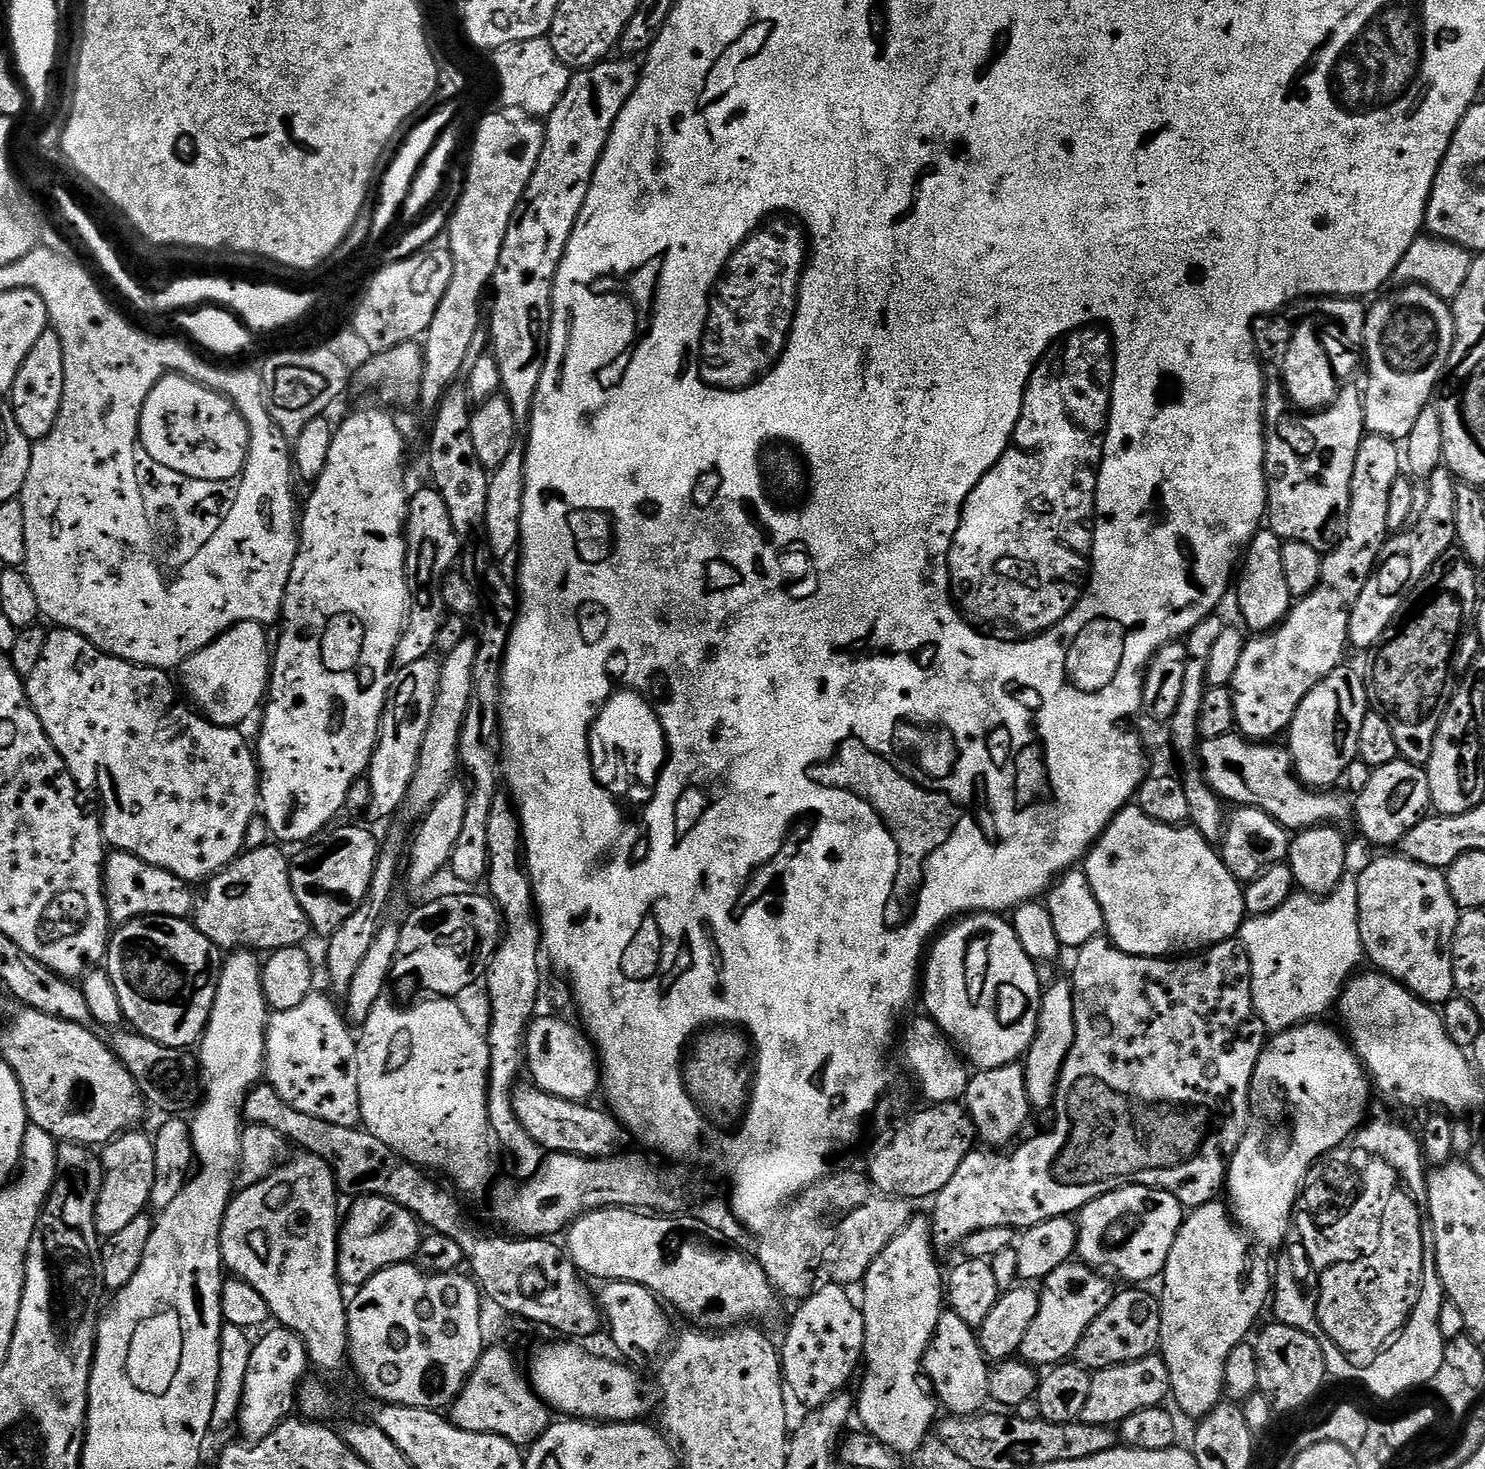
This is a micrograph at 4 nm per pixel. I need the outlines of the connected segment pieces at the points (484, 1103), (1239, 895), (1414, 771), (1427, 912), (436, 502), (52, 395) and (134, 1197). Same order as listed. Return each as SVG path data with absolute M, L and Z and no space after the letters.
M388 998L381 1000L370 1010L370 1018L359 1029L357 1046L358 1062L358 1098L360 1099L360 1118L363 1127L368 1129L374 1138L378 1138L390 1150L397 1152L402 1158L406 1158L411 1164L417 1164L420 1168L431 1170L433 1173L445 1172L451 1183L476 1184L484 1176L488 1168L488 1140L490 1144L490 1129L488 1127L488 1071L490 1070L490 1050L488 1049L488 1037L480 1032L468 1021L468 1016L456 1005L452 998L424 998L421 1004L413 1003L412 1009L401 1006L399 1003L391 1004Z
M1129 806L1121 809L1120 813L1109 822L1103 834L1089 848L1088 855L1082 864L1082 871L1088 875L1088 881L1094 890L1094 898L1098 898L1098 906L1102 906L1104 927L1108 939L1126 954L1162 956L1165 958L1171 957L1173 954L1196 954L1201 950L1211 948L1214 944L1222 943L1223 940L1233 939L1239 933L1240 927L1246 919L1244 890L1241 881L1236 880L1234 874L1230 874L1230 870L1226 870L1224 859L1222 859L1219 851L1213 847L1210 841L1202 838L1202 834L1194 827L1158 822L1154 818L1150 818L1150 814L1146 814L1138 806Z
M1397 758L1381 768L1371 769L1368 781L1360 792L1356 804L1354 800L1354 824L1372 844L1399 845L1402 837L1423 820L1429 811L1432 799L1428 785L1427 771L1419 764Z
M1380 856L1358 872L1358 930L1362 934L1362 946L1369 964L1375 971L1394 978L1418 999L1433 1006L1442 1006L1457 995L1452 961L1452 939L1460 921L1462 910L1450 894L1448 877L1439 868L1422 866L1408 856Z
M427 487L411 493L406 521L406 571L415 603L417 600L420 604L428 604L432 600L431 594L427 592L428 584L432 584L436 580L436 576L432 572L446 571L455 560L457 563L462 552L462 545L450 522L450 514L446 510L446 502L442 498L442 494L437 492L435 487Z
M49 330L42 334L42 338L38 338L38 342L34 342L30 354L26 354L26 362L22 362L22 370L18 370L18 378L14 378L10 393L12 413L28 440L35 442L50 434L62 406L62 386L65 378L62 342L56 332Z
M141 1130L120 1133L110 1144L103 1145L102 1167L104 1185L96 1203L96 1231L101 1237L118 1234L134 1218L138 1218L149 1207L148 1199L154 1190L154 1146L153 1137Z

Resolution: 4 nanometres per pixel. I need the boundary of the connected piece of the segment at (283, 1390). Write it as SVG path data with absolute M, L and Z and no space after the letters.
M279 1326L269 1327L264 1334L260 1341L257 1339L253 1343L250 1364L246 1366L244 1392L241 1394L238 1429L244 1435L241 1437L248 1442L266 1438L266 1434L293 1415L298 1404L298 1389L306 1376L304 1371L310 1368L308 1350L298 1334Z

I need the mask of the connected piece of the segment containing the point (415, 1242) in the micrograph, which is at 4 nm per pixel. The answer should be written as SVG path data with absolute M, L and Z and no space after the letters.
M361 1195L352 1204L352 1209L347 1209L340 1225L338 1237L338 1255L336 1257L336 1267L340 1277L341 1285L359 1286L369 1280L374 1274L378 1274L383 1268L389 1268L391 1264L406 1264L415 1257L416 1251L420 1249L422 1239L422 1225L417 1220L416 1215L402 1206L398 1202L390 1202L381 1196Z

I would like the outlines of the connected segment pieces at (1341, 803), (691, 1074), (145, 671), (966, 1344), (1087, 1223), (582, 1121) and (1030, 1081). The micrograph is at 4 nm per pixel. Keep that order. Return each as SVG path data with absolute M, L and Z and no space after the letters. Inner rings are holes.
M1229 734L1222 738L1201 739L1198 745L1198 763L1204 774L1204 781L1216 791L1221 800L1232 806L1257 808L1270 818L1279 820L1284 828L1293 827L1292 820L1283 816L1278 809L1283 806L1284 800L1280 797L1280 787L1289 784L1304 800L1312 805L1308 808L1308 816L1300 820L1301 829L1317 826L1344 826L1350 820L1350 804L1340 796L1335 796L1332 790L1317 790L1303 784L1297 778L1292 767L1292 755L1287 747L1276 745L1276 742L1249 742L1239 734Z
M732 1026L709 1027L691 1041L682 1067L688 1095L705 1113L709 1112L716 1120L735 1121L743 1117L754 1079L754 1068L750 1063L750 1040L743 1031Z
M53 627L44 637L44 645L42 646L41 658L34 670L26 678L26 687L28 690L28 700L32 704L32 709L34 714L38 714L38 722L42 722L42 730L46 730L46 734L50 738L50 742L54 746L54 750L58 750L58 754L64 760L64 766L66 771L68 771L74 778L77 788L80 789L81 793L88 794L91 788L96 788L96 792L100 795L100 804L104 807L104 812L102 811L102 831L104 834L104 839L106 841L107 847L109 849L118 852L129 852L134 854L138 858L142 858L142 862L146 862L150 866L158 866L162 870L166 870L170 874L174 874L180 880L187 880L189 882L195 882L195 880L200 880L199 882L207 881L208 877L215 876L216 873L222 871L227 864L233 864L236 861L236 857L241 855L245 851L246 845L244 845L244 839L248 836L248 827L252 824L252 819L257 819L258 816L258 797L260 795L260 778L258 775L258 765L256 763L256 757L254 755L253 745L250 740L240 733L241 729L239 727L234 728L223 728L217 724L212 723L207 716L201 714L195 707L189 706L182 699L181 693L178 691L177 685L174 683L172 685L172 680L167 671L162 668L141 668L138 664L132 664L128 660L123 660L117 656L112 656L109 652L101 652L100 649L95 648L94 645L82 634L77 632L71 632L68 628L57 628Z
M946 1310L940 1316L938 1326L932 1335L932 1341L928 1343L928 1349L924 1355L922 1372L930 1381L930 1388L935 1399L943 1407L945 1404L951 1415L974 1416L985 1407L984 1403L989 1403L989 1361L980 1348L977 1333L969 1324L962 1322L958 1314L950 1310ZM930 1379L932 1379L932 1384Z
M1125 1184L1091 1200L1087 1208L1078 1213L1078 1227L1080 1233L1076 1239L1076 1250L1079 1259L1089 1268L1117 1272L1124 1280L1152 1280L1163 1273L1166 1258L1170 1258L1170 1250L1174 1246L1174 1238L1178 1230L1184 1225L1186 1215L1185 1205L1178 1202L1176 1196L1162 1188L1147 1188L1141 1184Z
M535 1086L517 1087L512 1105L530 1138L538 1142L545 1153L570 1152L575 1156L611 1156L621 1147L622 1125L611 1111L599 1112L588 1102L554 1098Z
M1071 979L1056 980L1043 989L1038 1010L1038 1022L1032 1044L1023 1057L1026 1074L1026 1094L1033 1109L1051 1109L1056 1100L1056 1086L1060 1081L1060 1071L1074 1046L1076 1027L1074 1026L1074 994Z

